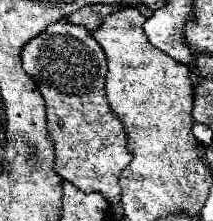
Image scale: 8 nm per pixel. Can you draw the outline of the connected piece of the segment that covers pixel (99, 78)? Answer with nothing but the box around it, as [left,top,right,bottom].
[21,21,131,205]

